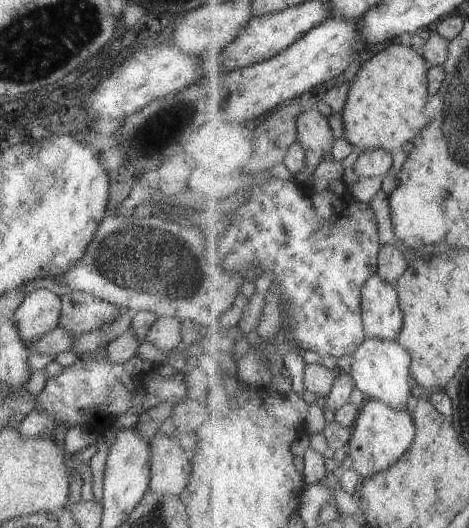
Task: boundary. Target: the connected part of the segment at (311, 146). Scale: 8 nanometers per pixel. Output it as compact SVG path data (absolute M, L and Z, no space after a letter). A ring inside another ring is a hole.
M312 105L298 117L298 142L306 151L305 168L295 176L299 182L303 182L313 175L317 166L321 165L323 159L330 155L333 150L333 130L321 112Z

